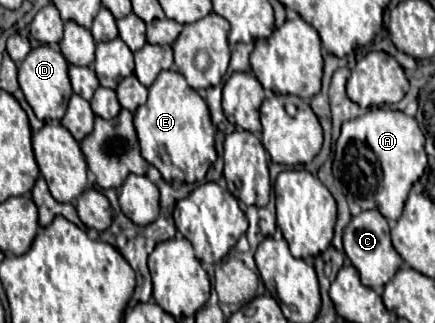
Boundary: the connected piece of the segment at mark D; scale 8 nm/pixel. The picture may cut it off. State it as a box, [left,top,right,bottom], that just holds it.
[19,46,73,120]

